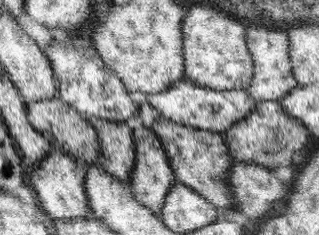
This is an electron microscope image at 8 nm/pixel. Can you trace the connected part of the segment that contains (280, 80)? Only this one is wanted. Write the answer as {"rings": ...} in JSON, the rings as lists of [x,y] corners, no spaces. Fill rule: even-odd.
{"rings":[[[246,28],[246,45],[255,65],[254,77],[246,92],[256,102],[266,100],[280,102],[301,86],[292,71],[288,33],[278,32],[272,28]]]}

